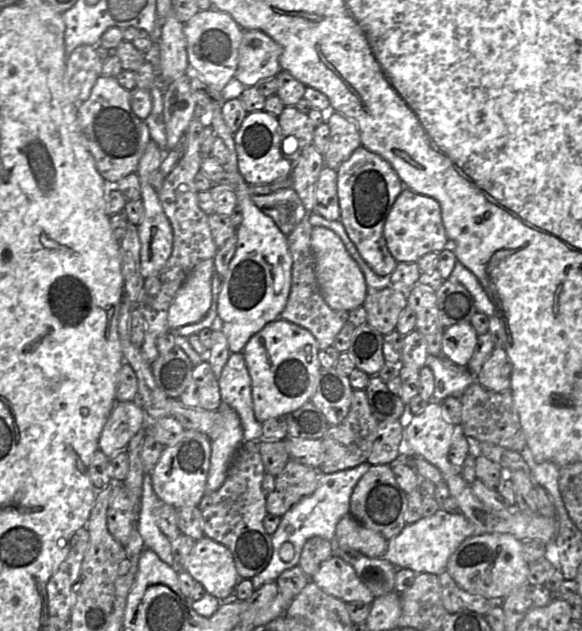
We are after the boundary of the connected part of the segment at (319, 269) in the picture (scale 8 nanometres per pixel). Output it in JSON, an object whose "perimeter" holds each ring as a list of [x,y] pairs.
{"perimeter":[[[315,226],[311,232],[311,247],[316,279],[328,306],[337,311],[351,311],[362,306],[368,291],[365,278],[339,236],[330,229]]]}

